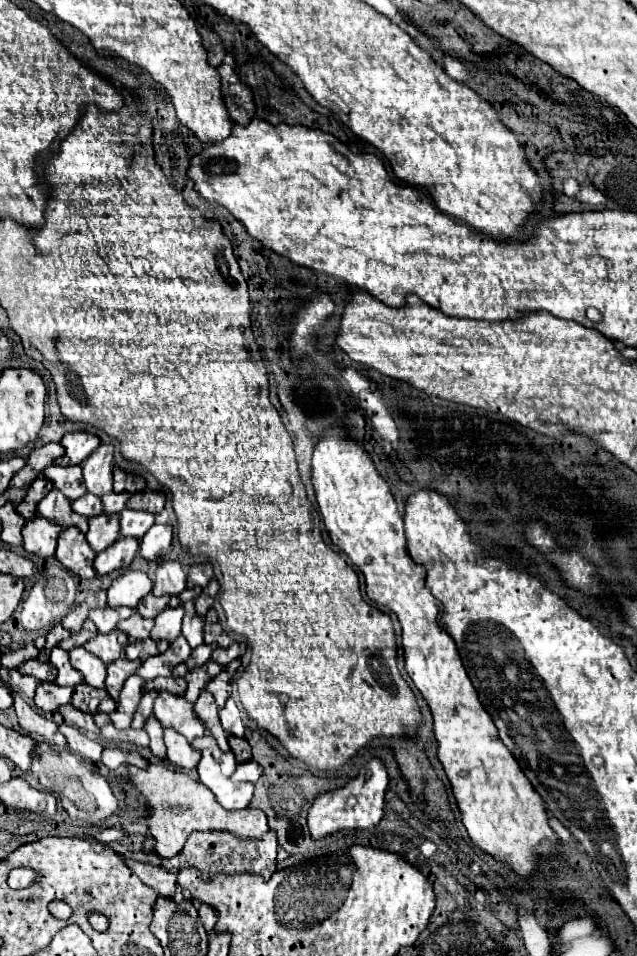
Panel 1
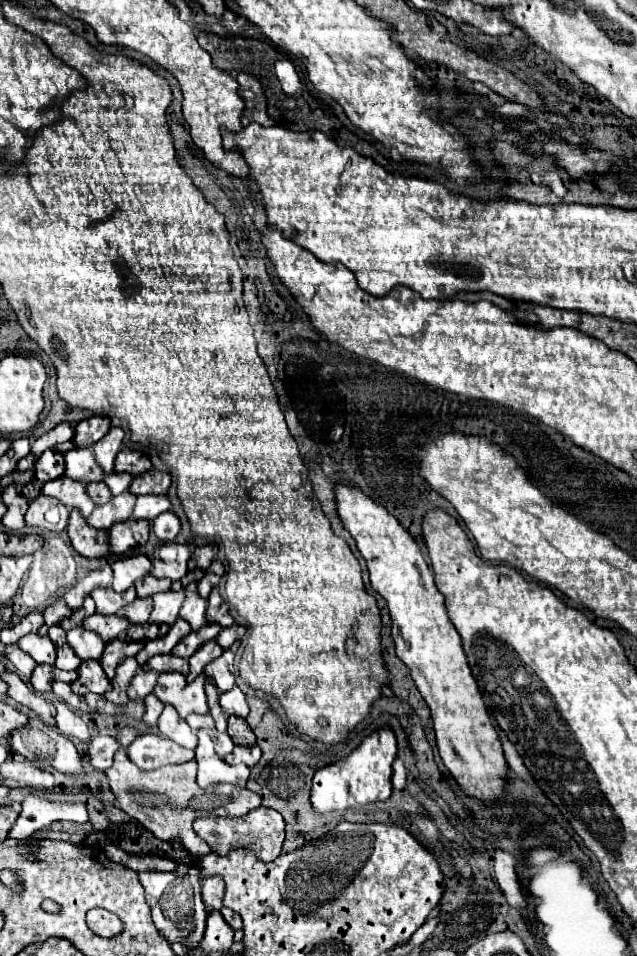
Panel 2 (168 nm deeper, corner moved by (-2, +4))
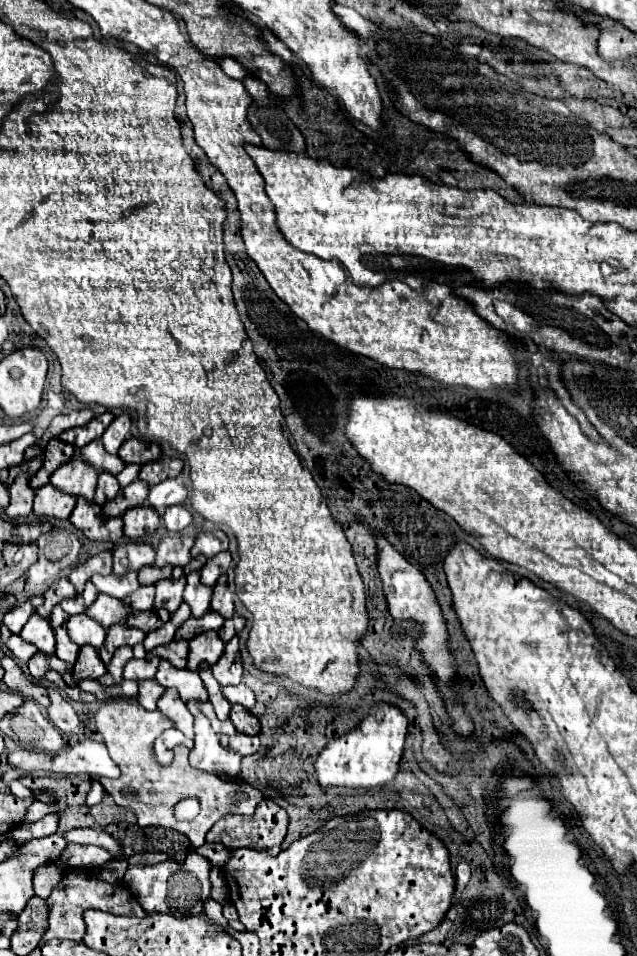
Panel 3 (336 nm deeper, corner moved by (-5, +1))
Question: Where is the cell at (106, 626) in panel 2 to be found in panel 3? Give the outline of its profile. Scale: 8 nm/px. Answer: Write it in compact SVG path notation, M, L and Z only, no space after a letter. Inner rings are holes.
M99 592L97 600L85 612L97 622L101 622L105 628L109 628L117 622L125 622L125 618L131 614L131 608L123 600Z

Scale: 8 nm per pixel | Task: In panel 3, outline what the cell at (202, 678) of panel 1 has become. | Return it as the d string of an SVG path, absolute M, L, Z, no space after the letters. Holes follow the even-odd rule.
M215 630L203 632L197 638L193 638L189 642L189 662L187 668L197 670L197 666L201 662L207 662L209 666L213 666L223 654L223 642L219 638L219 634Z

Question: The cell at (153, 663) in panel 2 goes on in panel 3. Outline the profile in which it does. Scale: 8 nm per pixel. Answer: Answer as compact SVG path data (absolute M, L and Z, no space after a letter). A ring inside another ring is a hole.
M173 640L171 644L163 644L163 646L153 648L151 654L157 654L159 658L167 658L175 668L185 668L189 646L187 646L187 640Z

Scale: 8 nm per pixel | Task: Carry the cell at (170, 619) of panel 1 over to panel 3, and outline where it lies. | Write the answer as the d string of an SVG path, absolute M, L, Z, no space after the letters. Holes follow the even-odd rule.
M181 576L179 580L173 578L165 578L159 580L155 584L157 592L155 592L155 608L165 608L169 612L177 610L177 606L183 602L183 588L185 588L185 576Z

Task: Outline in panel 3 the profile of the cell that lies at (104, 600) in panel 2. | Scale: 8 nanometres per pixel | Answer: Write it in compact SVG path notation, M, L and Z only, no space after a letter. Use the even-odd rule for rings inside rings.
M127 572L123 576L115 576L115 574L109 574L109 576L101 576L101 574L93 574L91 582L97 586L99 592L105 592L105 594L113 594L115 598L125 598L127 594L131 594L133 590L137 590L139 582L137 582L137 572Z

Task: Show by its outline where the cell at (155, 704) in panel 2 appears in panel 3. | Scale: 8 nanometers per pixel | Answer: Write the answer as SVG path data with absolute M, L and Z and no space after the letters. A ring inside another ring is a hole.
M141 680L139 682L139 692L137 692L137 702L147 708L147 710L155 710L157 708L157 696L161 696L165 688L161 688L159 682L155 680Z

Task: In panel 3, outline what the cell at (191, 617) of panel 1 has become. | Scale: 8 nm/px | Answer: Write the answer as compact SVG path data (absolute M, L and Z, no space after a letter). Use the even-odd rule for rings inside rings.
M189 572L183 600L191 606L191 614L195 618L201 618L209 610L209 598L211 598L211 588L201 582L199 572Z

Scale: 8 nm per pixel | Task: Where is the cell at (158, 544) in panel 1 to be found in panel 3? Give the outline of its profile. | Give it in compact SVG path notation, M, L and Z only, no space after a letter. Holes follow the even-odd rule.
M183 504L169 506L163 514L163 522L165 522L167 530L173 530L173 532L179 532L179 530L187 528L191 524L191 520L193 520L193 516Z

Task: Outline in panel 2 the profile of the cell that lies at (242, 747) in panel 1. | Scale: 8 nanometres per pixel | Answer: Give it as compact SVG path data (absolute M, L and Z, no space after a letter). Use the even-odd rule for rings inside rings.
M230 717L230 719L228 719L228 735L232 737L232 741L234 741L236 745L244 745L244 747L256 745L256 737L254 737L252 729L246 725L244 719Z

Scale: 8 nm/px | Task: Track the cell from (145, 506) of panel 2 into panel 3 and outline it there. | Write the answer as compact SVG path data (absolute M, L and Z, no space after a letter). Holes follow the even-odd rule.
M167 478L167 480L151 486L147 504L153 506L155 510L163 512L167 506L185 502L185 498L187 498L187 488L185 488L185 484L183 484L181 480L177 480L177 478Z

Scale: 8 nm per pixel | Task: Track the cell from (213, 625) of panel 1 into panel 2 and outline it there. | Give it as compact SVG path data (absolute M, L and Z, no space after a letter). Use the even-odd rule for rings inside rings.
M218 589L210 593L208 597L208 611L206 611L206 619L208 623L220 623L222 627L230 627L234 623L234 619L228 613L228 605L222 601Z

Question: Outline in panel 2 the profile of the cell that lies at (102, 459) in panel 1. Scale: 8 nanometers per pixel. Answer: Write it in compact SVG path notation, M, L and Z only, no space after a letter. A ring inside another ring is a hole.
M112 427L110 433L106 437L102 437L102 441L98 441L92 447L94 457L96 457L98 465L104 469L106 475L110 475L114 471L114 459L116 459L118 451L120 451L122 437L124 437L124 431L120 427Z

